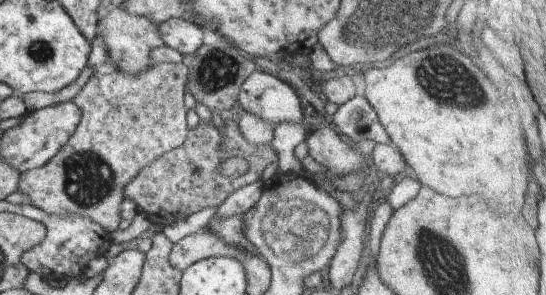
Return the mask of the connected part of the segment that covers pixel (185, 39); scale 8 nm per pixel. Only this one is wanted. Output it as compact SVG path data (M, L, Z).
M174 17L157 24L164 45L179 51L187 60L202 45L202 28L196 24Z

